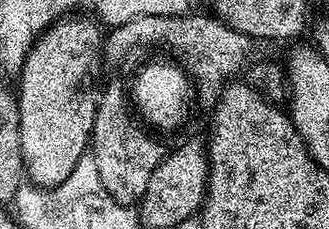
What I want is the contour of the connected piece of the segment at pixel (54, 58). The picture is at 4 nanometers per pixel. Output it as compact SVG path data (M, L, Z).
M65 17L52 24L30 49L30 53L26 57L24 66L18 72L20 78L20 91L18 90L18 98L20 101L20 132L22 133L22 157L24 158L24 169L27 178L38 187L57 187L62 181L66 181L66 177L70 177L70 173L74 173L74 165L78 165L78 161L89 150L92 142L92 130L94 129L94 117L96 116L96 104L98 102L97 92L92 92L88 86L92 83L92 70L96 67L96 50L102 47L102 30L101 24L92 17Z

